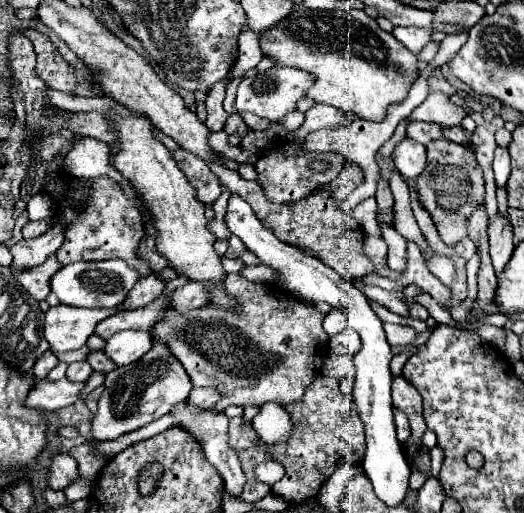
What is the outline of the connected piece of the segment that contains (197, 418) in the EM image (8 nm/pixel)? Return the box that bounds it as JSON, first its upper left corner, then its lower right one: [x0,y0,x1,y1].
[169,400,245,496]

